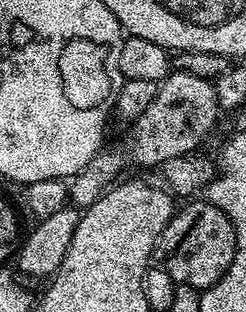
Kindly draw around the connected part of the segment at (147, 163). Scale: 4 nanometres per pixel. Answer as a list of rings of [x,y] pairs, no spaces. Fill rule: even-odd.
[[[169,71],[168,77],[156,86],[154,99],[146,106],[137,120],[131,121],[128,133],[121,144],[113,148],[101,147],[100,151],[82,166],[68,180],[68,198],[71,207],[83,210],[98,202],[113,184],[125,175],[127,168],[155,169],[169,158],[182,158],[193,155],[196,148],[212,132],[216,119],[222,115],[219,102],[216,101],[216,89],[213,81],[203,80],[189,72]]]

